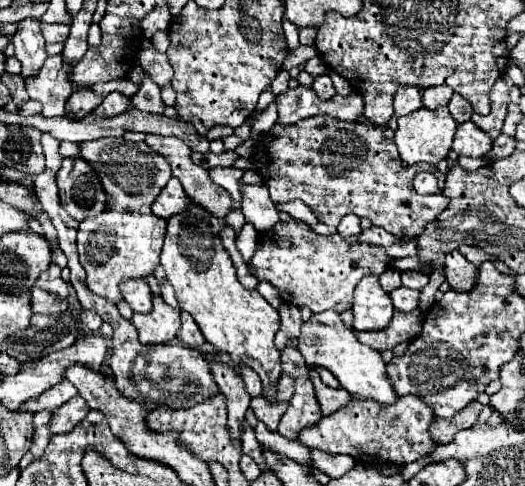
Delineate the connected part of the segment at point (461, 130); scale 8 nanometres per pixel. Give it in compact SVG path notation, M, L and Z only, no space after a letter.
M473 122L459 124L455 140L453 140L453 150L459 156L481 158L491 150L491 146L493 146L491 138L483 130L479 130Z

